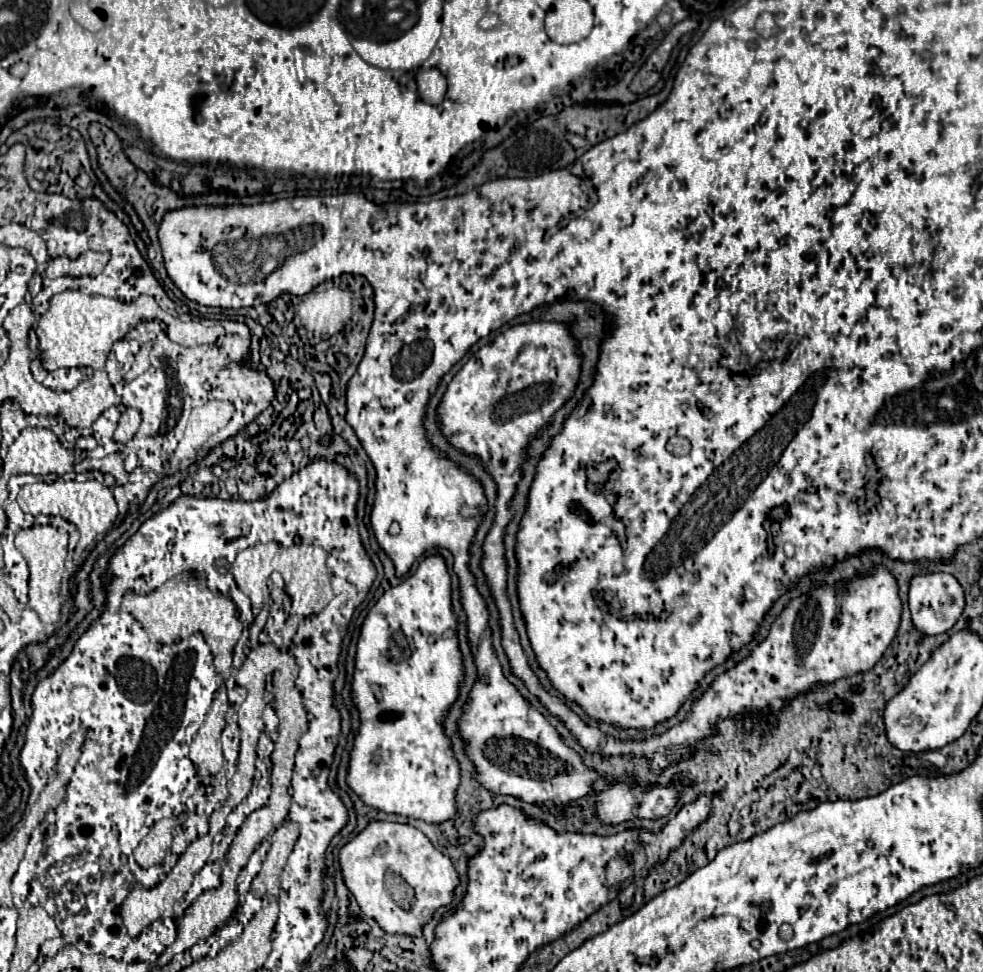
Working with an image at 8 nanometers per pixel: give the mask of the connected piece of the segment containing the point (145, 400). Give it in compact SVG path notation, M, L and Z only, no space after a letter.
M231 319L223 320L222 326L226 334L218 337L212 347L200 347L200 349L178 347L180 351L176 351L176 363L170 367L174 375L170 375L170 381L166 379L166 397L158 395L160 393L158 385L150 385L150 387L154 387L154 397L148 397L148 387L146 385L142 385L142 393L134 393L134 391L130 391L130 387L132 387L132 383L136 379L131 382L124 380L126 371L132 366L134 354L143 344L147 343L147 330L143 322L128 333L130 340L122 339L117 341L112 346L108 356L106 356L105 366L108 374L104 365L102 365L102 371L104 371L106 377L109 376L108 381L109 379L113 381L114 390L121 397L120 399L116 394L118 403L112 406L117 406L121 400L120 405L122 407L138 409L142 413L142 419L164 419L164 421L160 421L160 429L158 429L158 433L162 433L162 435L156 435L152 439L152 450L158 450L158 439L180 439L184 435L182 419L186 421L190 411L196 405L204 405L210 399L230 401L234 405L232 421L229 421L225 428L205 442L203 451L204 454L207 454L211 448L221 444L228 437L234 437L242 427L246 427L246 423L254 421L270 405L270 401L274 399L274 385L272 385L270 377L266 373L252 371L252 369L238 363L240 359L248 357L249 354L251 337L249 328L244 323Z

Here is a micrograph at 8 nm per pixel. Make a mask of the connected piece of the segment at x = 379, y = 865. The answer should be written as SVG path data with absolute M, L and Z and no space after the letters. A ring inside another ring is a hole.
M384 821L370 823L360 835L356 835L340 849L340 863L344 883L356 897L362 913L372 917L380 925L380 929L390 935L422 937L424 925L440 907L452 903L454 891L460 885L452 861L438 849L434 849L426 835L412 825ZM386 873L400 877L414 889L414 903L408 911L392 901L386 889Z

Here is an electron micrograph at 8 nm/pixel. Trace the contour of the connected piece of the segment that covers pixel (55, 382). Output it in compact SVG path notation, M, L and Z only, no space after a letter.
M35 359L30 363L33 376L52 391L72 391L72 369L60 369L56 373L41 371L40 364Z

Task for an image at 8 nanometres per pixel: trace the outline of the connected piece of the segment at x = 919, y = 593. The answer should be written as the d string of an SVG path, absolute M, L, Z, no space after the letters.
M942 571L918 573L910 581L908 601L910 601L910 613L916 629L926 635L936 635L936 633L946 633L960 617L964 609L964 591L960 583L948 573L942 573Z

